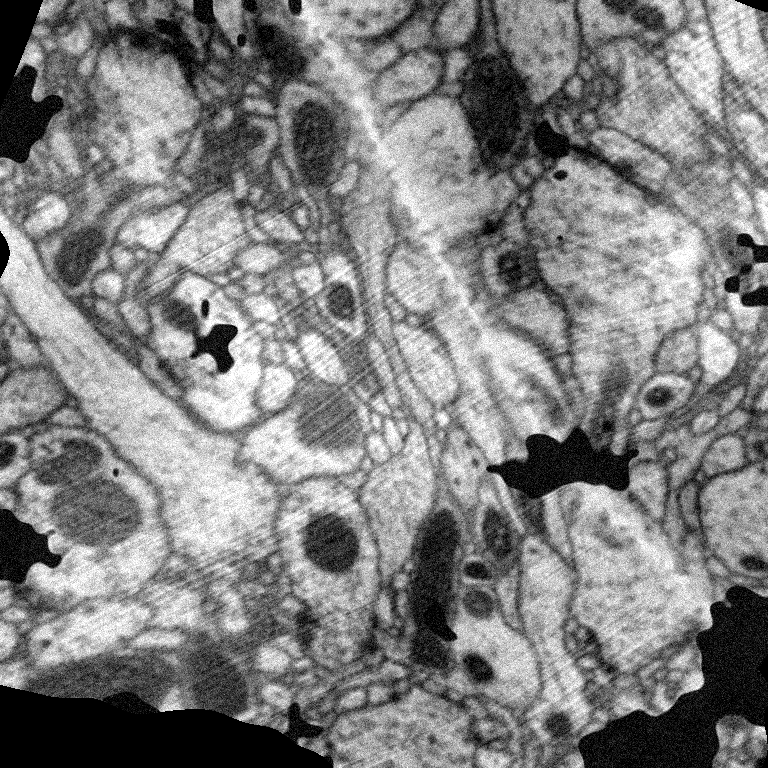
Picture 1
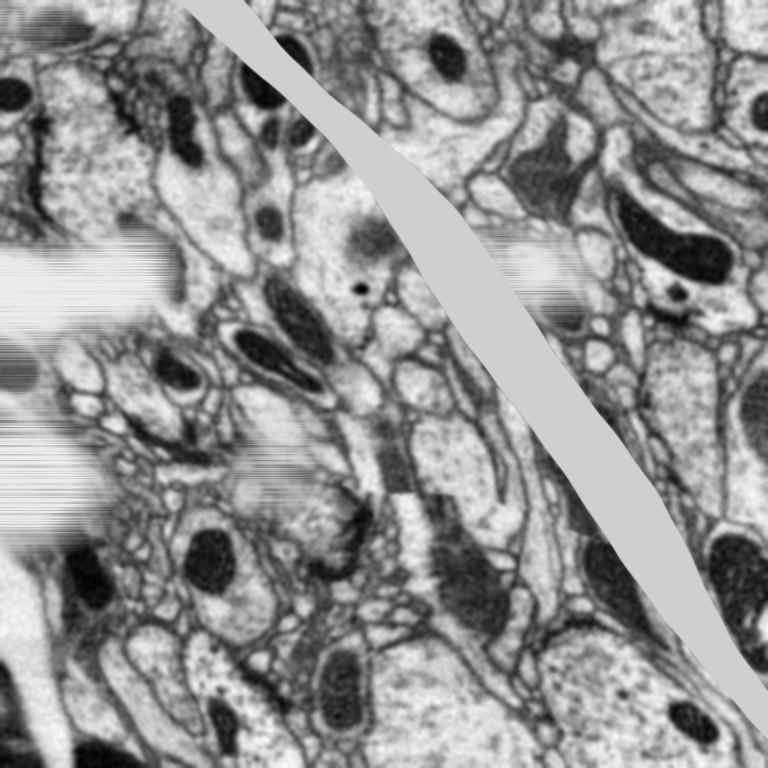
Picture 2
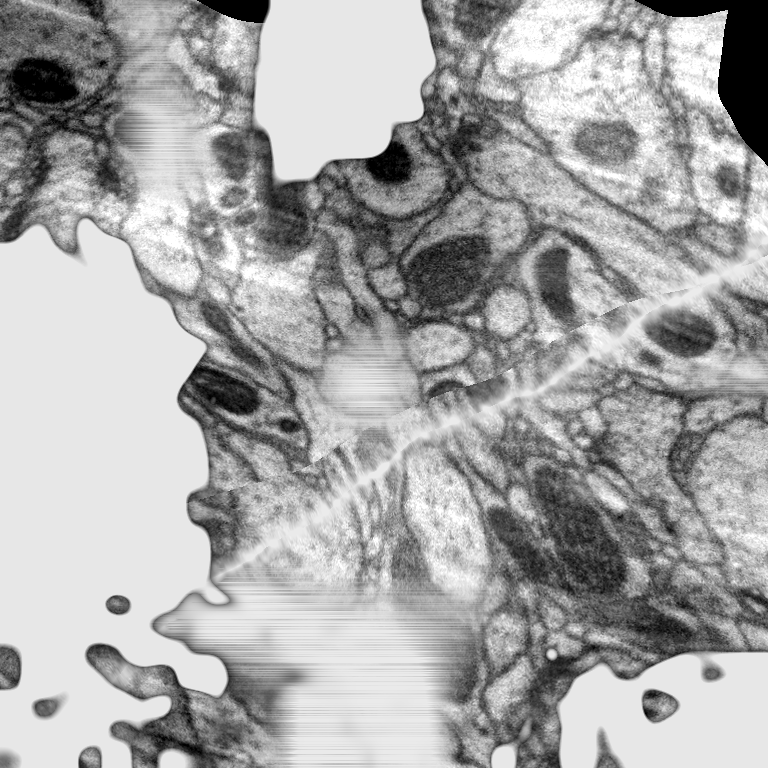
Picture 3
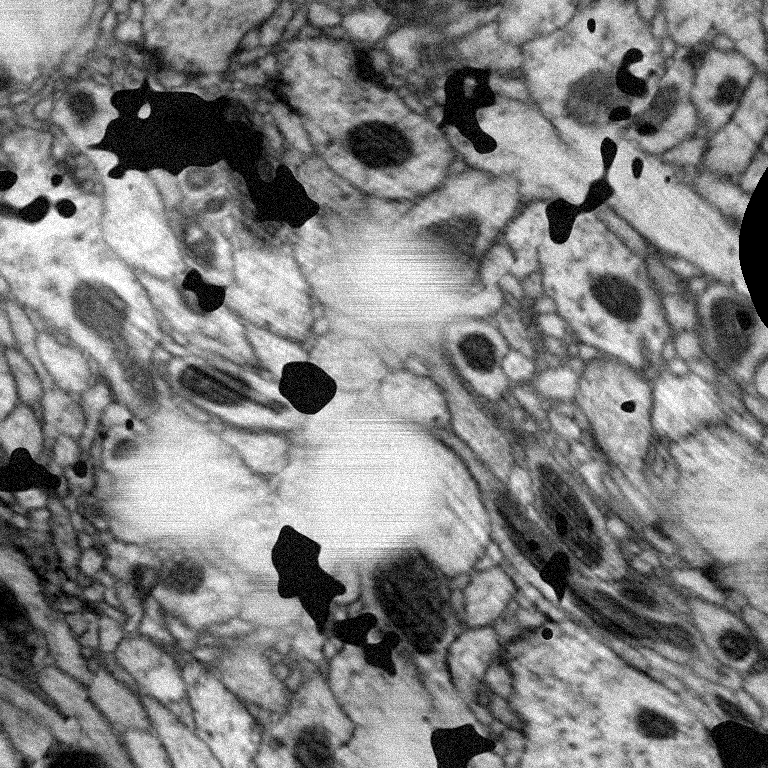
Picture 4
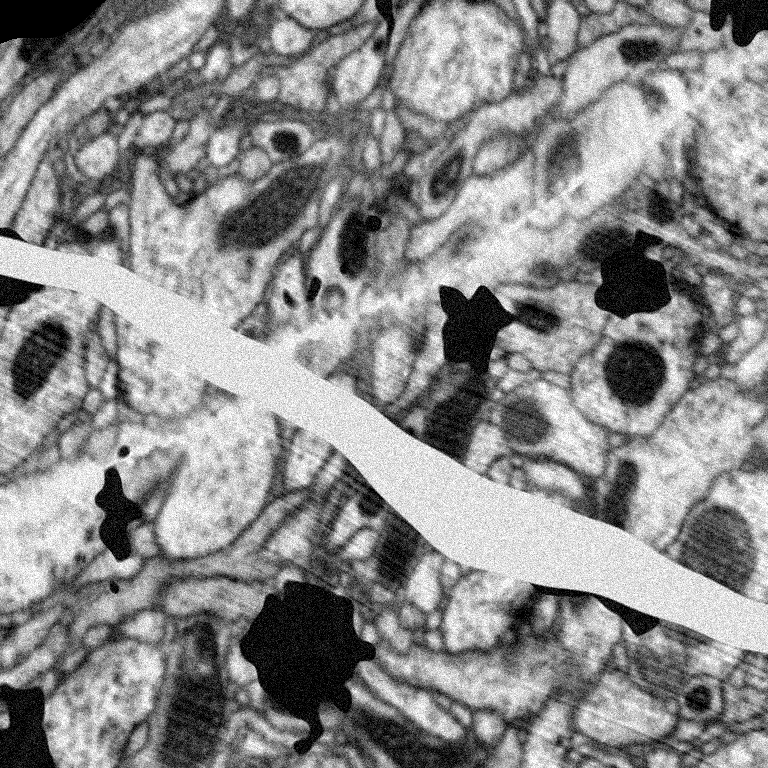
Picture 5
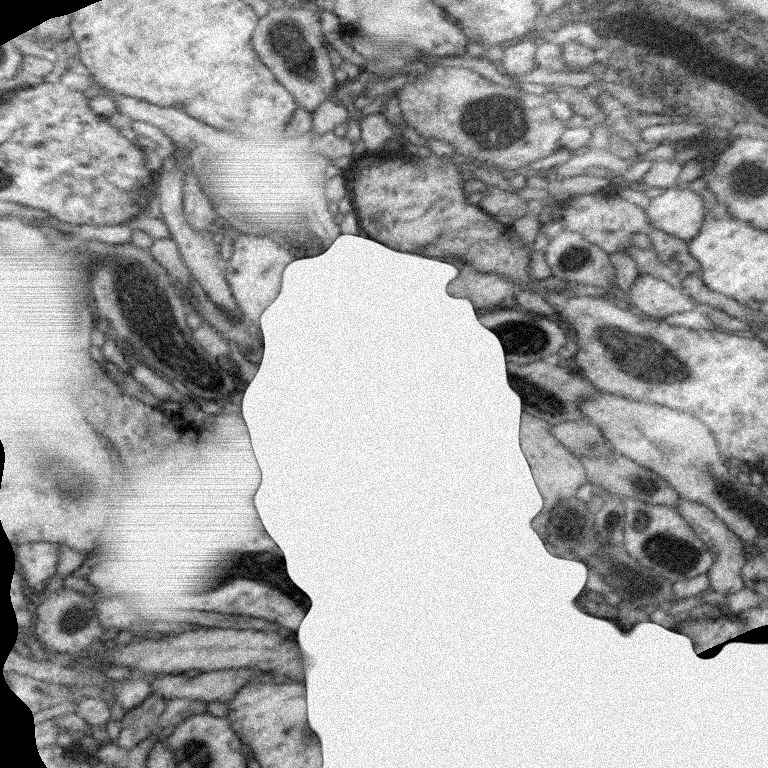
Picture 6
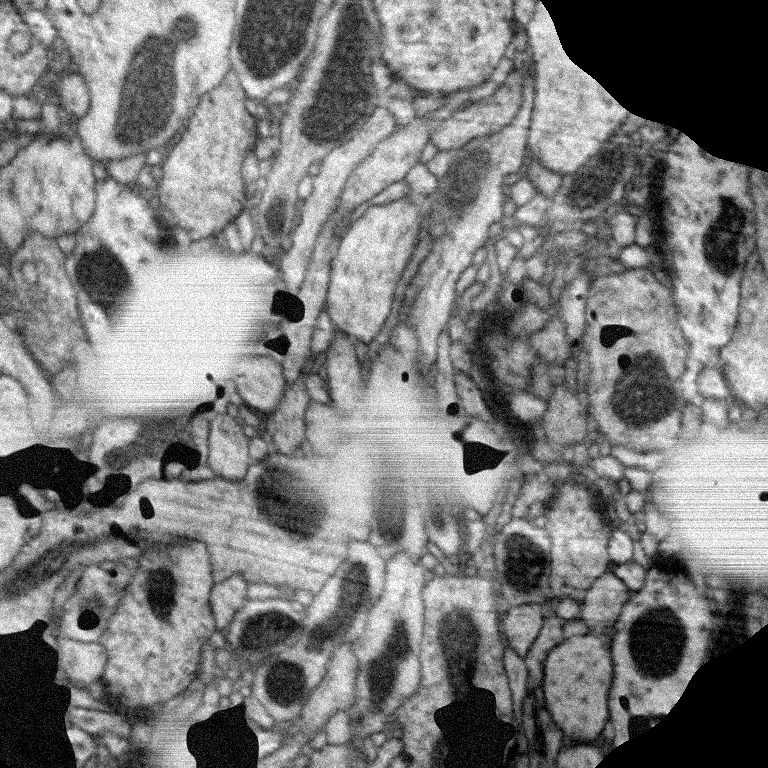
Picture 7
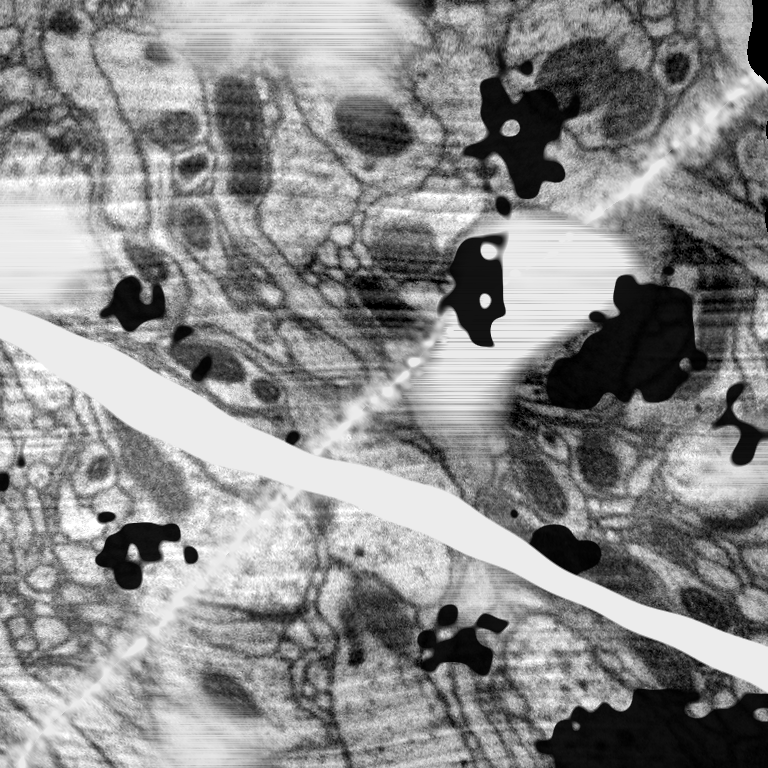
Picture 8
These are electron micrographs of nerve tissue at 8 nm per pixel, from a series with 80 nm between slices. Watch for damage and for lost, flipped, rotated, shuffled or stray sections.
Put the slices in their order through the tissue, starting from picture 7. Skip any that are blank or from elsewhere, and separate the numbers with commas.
7, 2, 6, 3, 4, 1, 8, 5

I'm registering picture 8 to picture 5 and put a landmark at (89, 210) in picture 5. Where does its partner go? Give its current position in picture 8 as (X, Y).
(96, 645)

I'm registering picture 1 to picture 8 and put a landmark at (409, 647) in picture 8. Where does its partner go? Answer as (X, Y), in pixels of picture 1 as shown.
(493, 67)

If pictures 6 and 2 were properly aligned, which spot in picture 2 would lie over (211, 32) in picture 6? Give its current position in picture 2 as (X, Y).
(413, 749)

